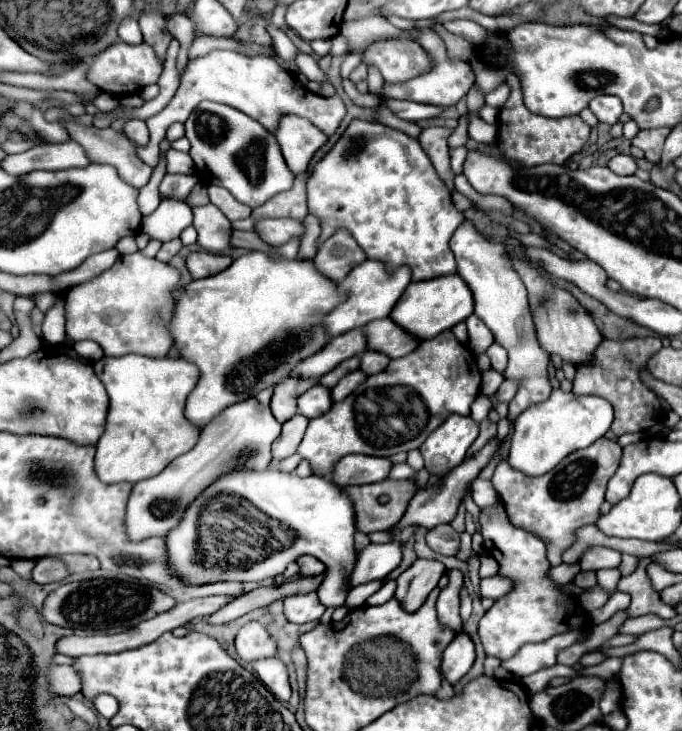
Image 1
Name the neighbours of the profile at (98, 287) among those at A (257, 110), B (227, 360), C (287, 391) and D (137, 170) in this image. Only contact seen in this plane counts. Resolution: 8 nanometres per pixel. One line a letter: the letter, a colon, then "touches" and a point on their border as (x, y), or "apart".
A: apart
B: touches (168, 321)
C: apart
D: apart

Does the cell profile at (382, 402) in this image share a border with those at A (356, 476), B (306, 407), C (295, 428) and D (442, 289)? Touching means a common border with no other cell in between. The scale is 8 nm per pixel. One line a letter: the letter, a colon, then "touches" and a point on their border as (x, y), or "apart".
A: touches (356, 454)
B: touches (322, 414)
C: touches (303, 435)
D: touches (436, 335)

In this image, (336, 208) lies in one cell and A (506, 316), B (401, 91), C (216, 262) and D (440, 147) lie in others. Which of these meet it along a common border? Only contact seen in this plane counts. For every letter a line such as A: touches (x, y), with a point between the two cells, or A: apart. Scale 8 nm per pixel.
A: touches (450, 247)
B: apart
C: apart
D: touches (433, 166)

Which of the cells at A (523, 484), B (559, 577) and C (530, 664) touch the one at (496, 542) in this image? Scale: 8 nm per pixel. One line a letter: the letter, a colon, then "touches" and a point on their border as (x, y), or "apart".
A: touches (529, 531)
B: touches (552, 578)
C: touches (513, 654)

